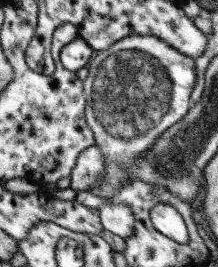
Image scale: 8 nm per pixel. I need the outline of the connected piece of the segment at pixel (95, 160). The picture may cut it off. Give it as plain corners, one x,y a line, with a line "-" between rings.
94,144
81,150
70,172
69,187
75,192
77,190
90,191
93,185
99,183
97,179
101,181
103,165
105,165
105,158
101,156
101,152

